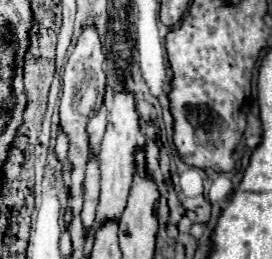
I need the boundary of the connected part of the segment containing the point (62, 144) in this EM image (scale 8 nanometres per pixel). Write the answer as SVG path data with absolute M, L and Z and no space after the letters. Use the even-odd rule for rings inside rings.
M62 131L58 133L56 153L58 153L58 159L62 161L62 171L68 175L68 173L70 173L70 165L68 165L68 157L66 157L66 153L68 153L68 139L66 139L66 135L64 135Z

